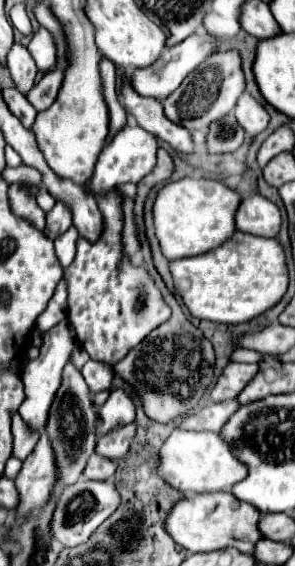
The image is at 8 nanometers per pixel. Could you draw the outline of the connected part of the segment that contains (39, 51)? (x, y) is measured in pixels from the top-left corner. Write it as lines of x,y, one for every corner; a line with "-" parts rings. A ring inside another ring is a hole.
39,28
39,30
33,34
33,38
31,38
31,42
29,42
27,48
29,48
31,56
35,58
39,70
47,72
47,70
51,70
51,68
55,66
55,62
57,62
55,42
53,42
51,34
49,34
45,28

